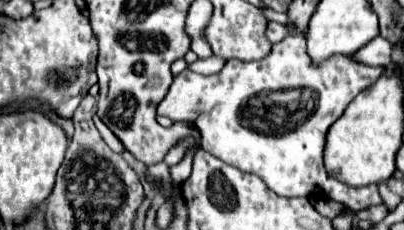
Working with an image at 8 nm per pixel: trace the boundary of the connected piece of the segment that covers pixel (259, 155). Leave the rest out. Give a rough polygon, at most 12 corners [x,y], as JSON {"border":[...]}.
{"border":[[304,36],[210,76],[157,114],[280,196],[358,212],[378,186],[328,176],[328,128],[386,68],[312,64]]}

